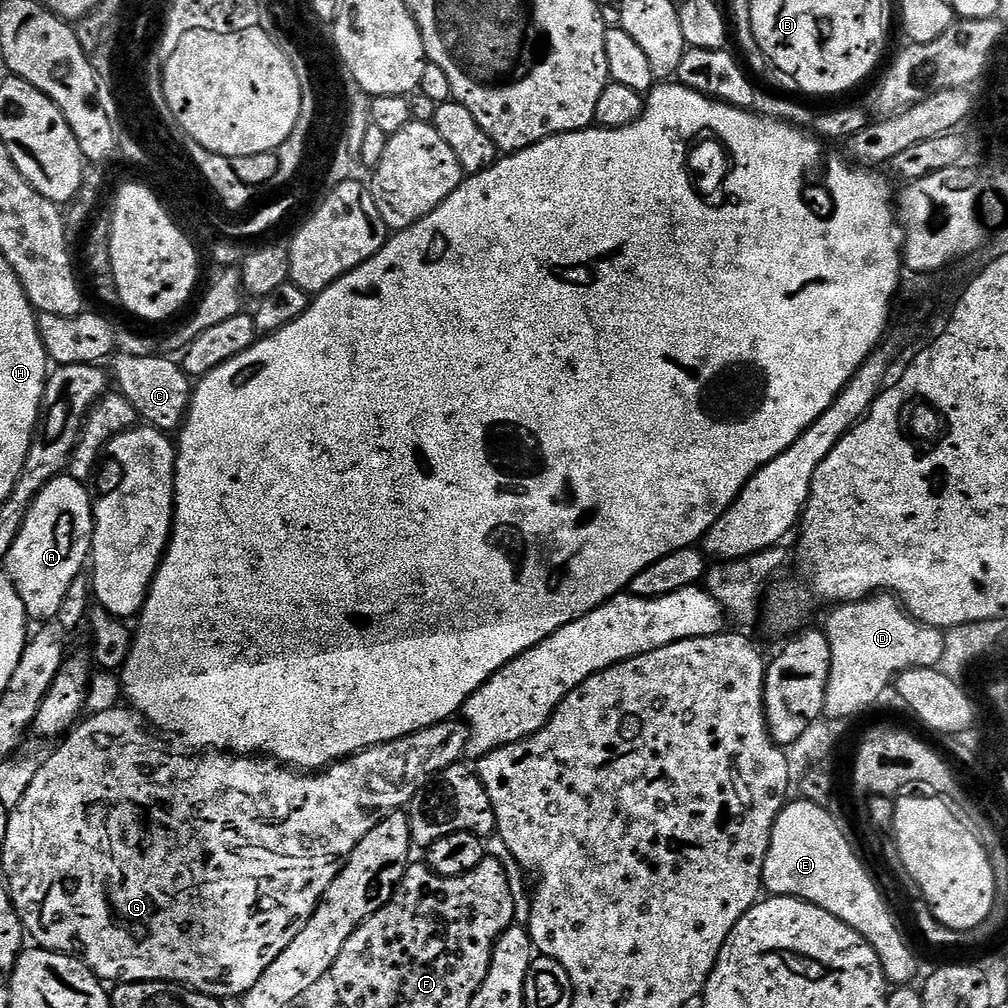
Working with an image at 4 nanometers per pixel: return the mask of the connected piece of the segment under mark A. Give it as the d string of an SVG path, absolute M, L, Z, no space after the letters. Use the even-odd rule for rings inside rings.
M67 474L55 476L34 498L26 514L26 522L18 538L14 538L14 546L10 546L10 554L2 561L3 571L7 572L10 582L16 587L18 598L22 598L24 613L27 614L29 621L55 621L71 583L74 582L76 576L85 571L89 563L92 555L92 531L94 530L92 518L94 496L89 489L87 492L84 488L87 487L72 476Z

